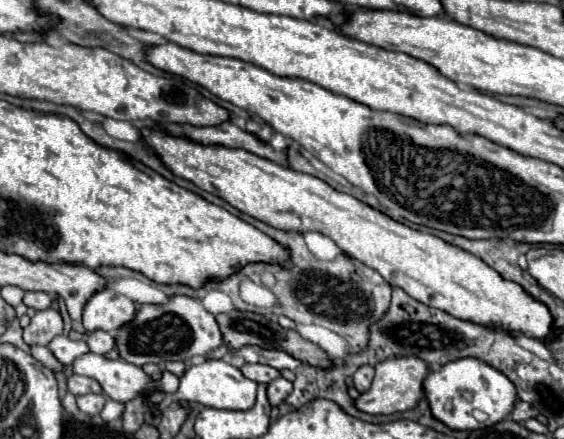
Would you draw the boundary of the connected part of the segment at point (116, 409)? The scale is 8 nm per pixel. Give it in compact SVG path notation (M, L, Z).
M108 400L106 406L104 406L102 412L100 412L100 418L102 418L104 422L110 422L110 420L120 418L122 412L124 412L124 404L120 404L120 402L116 402L116 400Z

